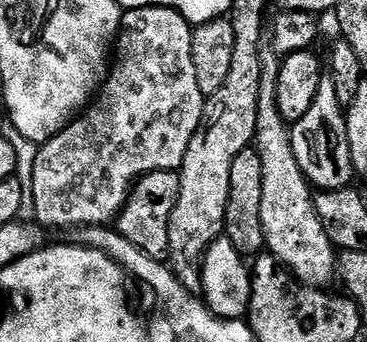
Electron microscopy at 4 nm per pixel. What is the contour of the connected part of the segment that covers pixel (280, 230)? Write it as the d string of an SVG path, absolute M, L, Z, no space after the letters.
M267 54L262 57L259 113L257 114L257 130L253 141L254 147L261 154L261 175L265 178L265 186L261 189L261 226L265 230L265 248L270 255L278 258L279 263L299 281L311 288L326 289L327 283L337 276L337 249L325 234L321 218L315 209L312 185L307 183L307 175L297 166L297 158L291 145L291 130L287 121L281 118L277 108L275 83L279 77L280 57Z

